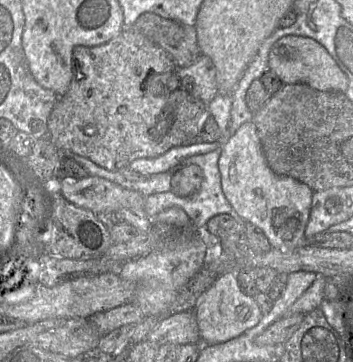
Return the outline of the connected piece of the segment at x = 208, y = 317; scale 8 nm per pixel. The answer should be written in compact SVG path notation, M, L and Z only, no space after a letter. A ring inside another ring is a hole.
M236 271L220 274L216 281L200 296L194 310L202 344L219 344L241 335L256 326L263 316L254 297L245 294L239 287Z

